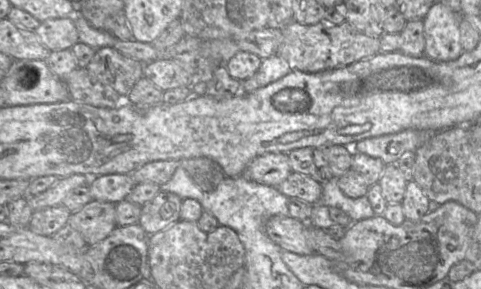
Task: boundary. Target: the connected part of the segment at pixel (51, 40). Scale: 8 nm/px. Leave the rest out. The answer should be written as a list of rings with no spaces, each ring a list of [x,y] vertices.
[[[74,17],[43,21],[34,32],[41,43],[51,52],[71,49],[79,42]]]

